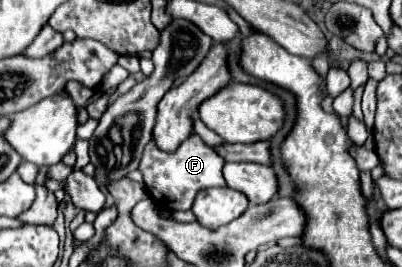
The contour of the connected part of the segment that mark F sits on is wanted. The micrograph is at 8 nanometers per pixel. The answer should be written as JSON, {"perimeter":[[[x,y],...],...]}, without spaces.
{"perimeter":[[[192,134],[172,154],[158,150],[154,146],[154,142],[150,142],[144,148],[144,156],[142,156],[142,162],[140,162],[140,172],[144,174],[144,182],[146,182],[146,188],[152,196],[152,200],[154,200],[154,204],[162,210],[174,212],[174,210],[190,210],[192,202],[194,202],[194,196],[202,188],[226,186],[224,176],[222,176],[222,166],[224,166],[224,160],[216,152],[212,152],[212,148],[206,146],[200,136]]]}

